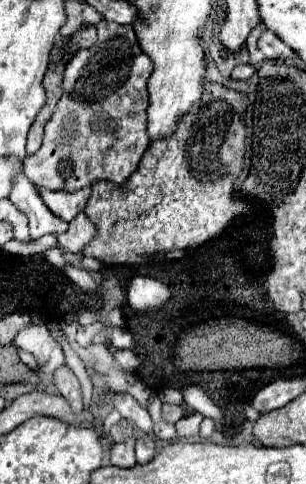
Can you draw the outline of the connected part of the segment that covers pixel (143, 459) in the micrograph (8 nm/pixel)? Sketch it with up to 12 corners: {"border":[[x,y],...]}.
{"border":[[151,435],[137,439],[137,463],[145,465],[155,457]]}

